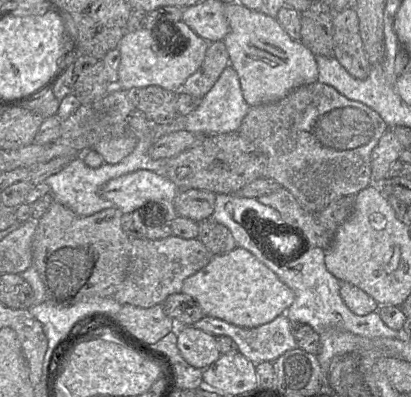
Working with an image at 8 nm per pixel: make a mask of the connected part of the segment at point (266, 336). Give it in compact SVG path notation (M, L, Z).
M284 315L255 328L242 328L205 316L192 327L215 337L230 337L236 343L238 352L254 364L273 362L285 352L298 348L291 333L291 322Z

